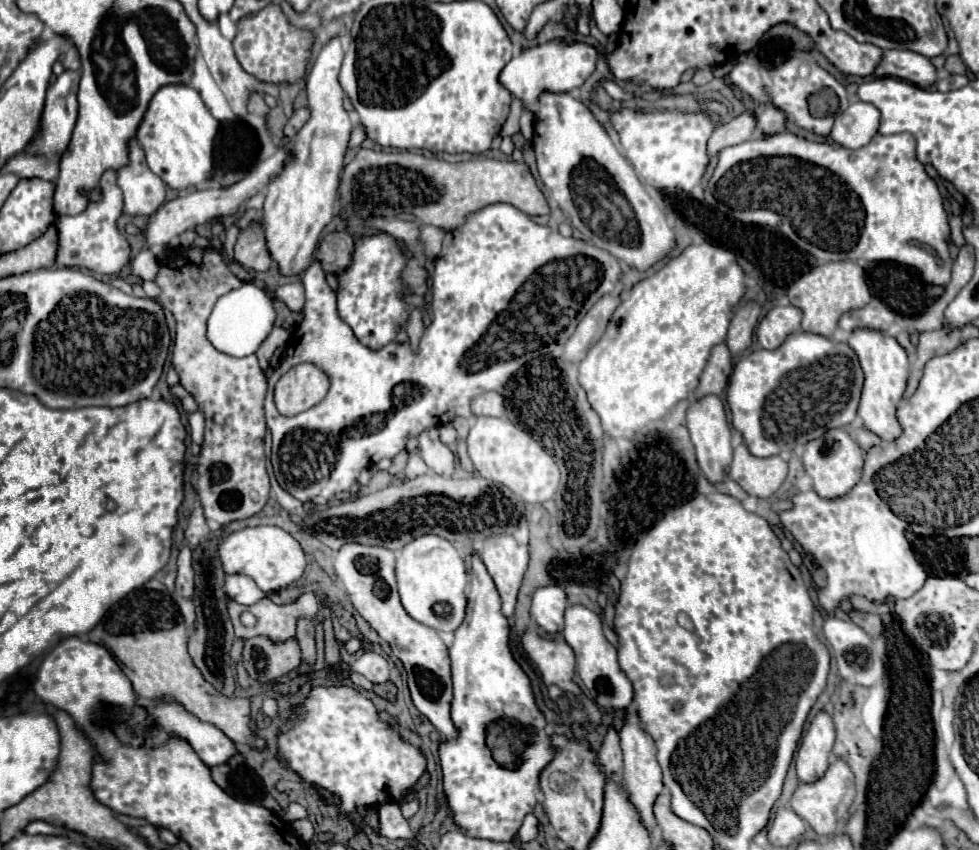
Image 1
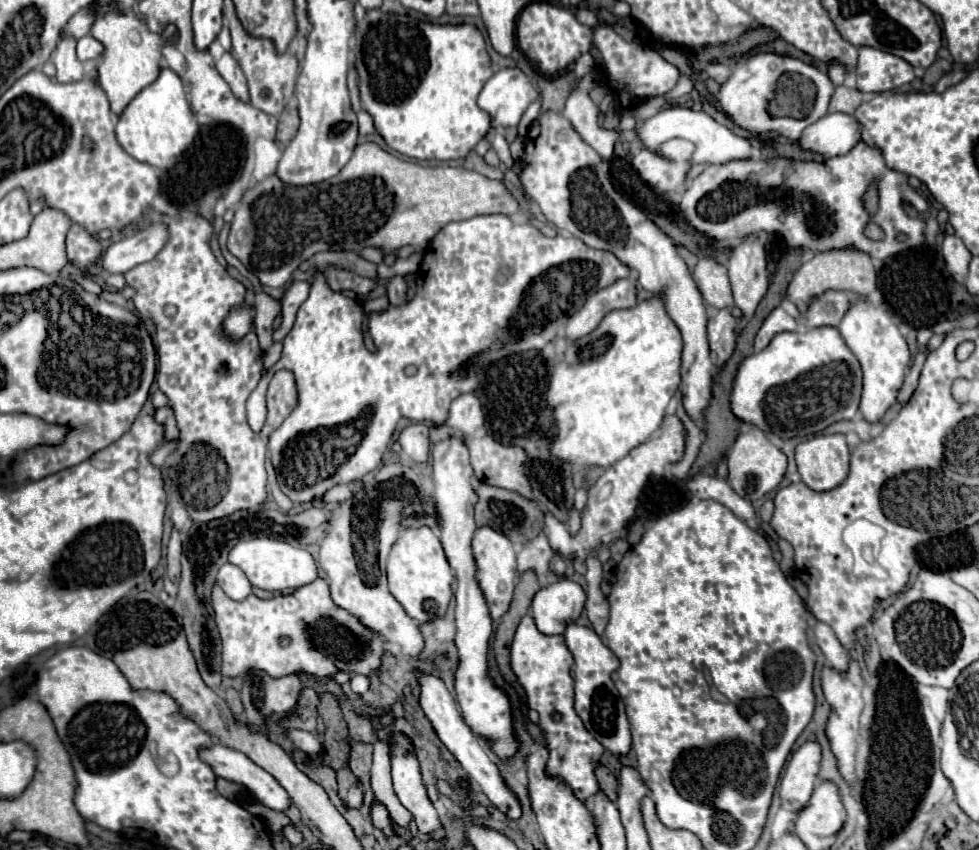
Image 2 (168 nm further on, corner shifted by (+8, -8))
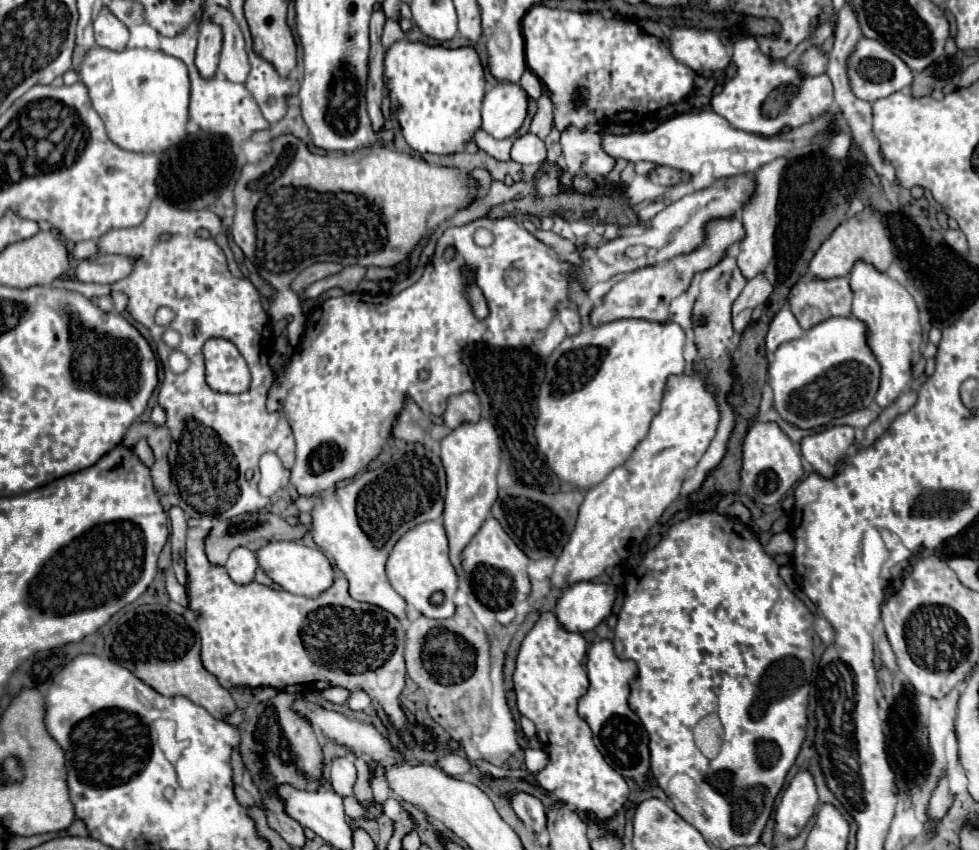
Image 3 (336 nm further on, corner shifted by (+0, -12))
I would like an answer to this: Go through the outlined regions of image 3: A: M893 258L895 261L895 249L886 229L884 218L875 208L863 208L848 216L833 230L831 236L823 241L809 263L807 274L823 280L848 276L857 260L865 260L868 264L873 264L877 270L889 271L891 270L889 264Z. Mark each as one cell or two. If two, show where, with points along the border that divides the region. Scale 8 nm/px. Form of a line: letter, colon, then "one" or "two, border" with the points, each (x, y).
A: one

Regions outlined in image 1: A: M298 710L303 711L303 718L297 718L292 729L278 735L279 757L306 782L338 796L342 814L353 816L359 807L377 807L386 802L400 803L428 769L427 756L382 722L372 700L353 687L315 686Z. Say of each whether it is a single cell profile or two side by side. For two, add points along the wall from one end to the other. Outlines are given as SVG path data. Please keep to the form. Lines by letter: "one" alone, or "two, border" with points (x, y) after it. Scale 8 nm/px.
A: one

